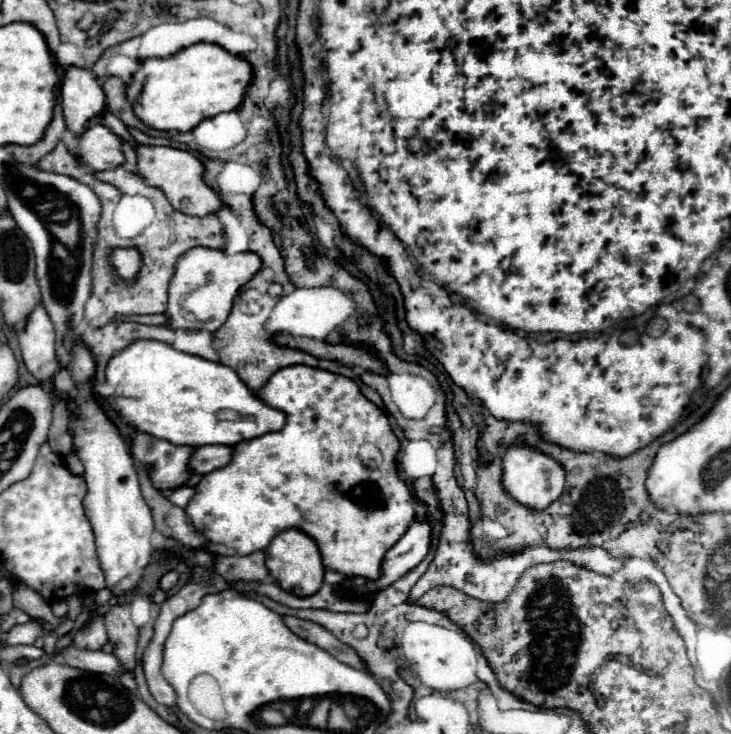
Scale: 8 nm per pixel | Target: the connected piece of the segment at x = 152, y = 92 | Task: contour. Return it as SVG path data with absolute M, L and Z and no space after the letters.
M193 44L183 48L171 58L149 58L141 62L141 68L133 74L133 82L127 86L127 98L133 104L135 114L155 130L179 130L189 132L199 126L201 120L217 116L221 112L233 112L243 102L243 96L253 80L251 62L239 54L231 54L219 44Z

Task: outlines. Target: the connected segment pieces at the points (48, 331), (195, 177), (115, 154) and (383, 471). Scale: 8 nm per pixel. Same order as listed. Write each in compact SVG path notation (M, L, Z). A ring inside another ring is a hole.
M37 304L35 310L27 316L25 326L17 330L23 362L27 370L41 382L53 378L57 370L55 360L55 326L47 316L43 304Z
M139 146L137 148L137 174L151 186L157 186L165 192L173 208L177 208L183 214L189 216L209 216L215 214L217 210L227 208L225 202L219 198L219 194L205 184L203 174L205 174L205 164L195 158L191 152L169 148L169 146Z
M103 124L89 126L83 136L79 136L81 158L79 162L95 172L117 168L123 164L123 138L113 134Z
M311 366L281 368L279 372L275 372L269 378L269 382L257 392L257 396L265 404L269 404L271 408L277 408L277 410L285 412L287 422L279 432L269 432L269 434L257 436L255 440L235 444L231 462L225 468L213 470L213 472L209 472L201 478L201 482L195 486L195 496L191 498L191 502L185 508L193 526L197 530L201 530L201 526L205 526L203 532L211 542L225 544L225 546L233 548L237 554L243 554L243 556L251 554L251 552L257 552L257 550L265 550L271 544L271 540L287 528L297 528L297 530L303 528L303 532L307 532L317 542L317 546L321 550L321 556L323 556L323 564L327 568L337 570L345 576L361 576L361 578L367 578L367 580L377 580L381 576L381 564L383 564L383 558L385 558L387 550L407 532L409 524L415 518L415 500L411 496L409 486L405 484L405 480L401 478L401 474L397 470L397 454L399 454L401 444L399 444L397 436L393 434L393 430L389 426L389 418L385 416L385 412L381 408L377 408L371 400L367 400L361 394L359 386L351 378L341 376L341 374L333 374L333 372L327 372L327 370L321 370L321 368L311 368Z

